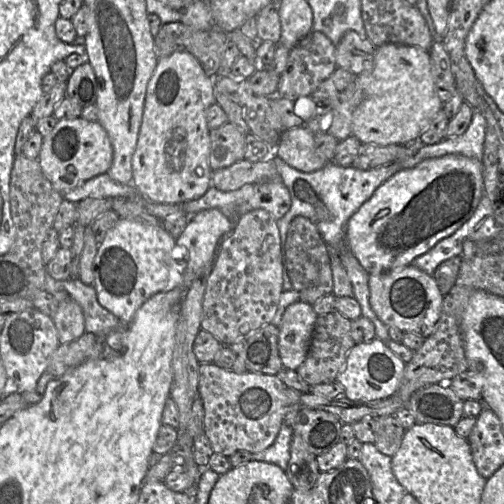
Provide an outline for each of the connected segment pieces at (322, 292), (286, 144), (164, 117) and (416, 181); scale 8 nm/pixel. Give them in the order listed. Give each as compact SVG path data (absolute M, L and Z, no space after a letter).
M296 217L290 225L285 242L285 271L291 280L293 290L283 291L272 324L279 327L286 308L298 301L313 305L322 297L332 294L334 281L331 266L331 248L323 239L319 229L308 218Z
M299 126L285 130L285 132L281 136L279 143L274 147L274 154L276 154L277 157L285 161L288 165L303 172L319 170L323 168L328 162L333 162L333 161L324 161L316 154L315 135L306 126Z
M177 51L158 59L147 86L143 119L132 157L132 184L143 197L155 203L183 204L202 197L212 187L213 171L209 165L211 140L207 111L215 102L214 80L204 72L192 54Z
M460 154L426 159L395 173L362 204L347 223L346 246L369 275L409 266L469 220L483 195L482 162Z

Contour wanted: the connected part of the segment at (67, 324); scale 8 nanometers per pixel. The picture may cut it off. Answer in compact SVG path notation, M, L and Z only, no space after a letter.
M73 300L59 302L51 319L57 328L60 344L68 344L85 333L83 311Z

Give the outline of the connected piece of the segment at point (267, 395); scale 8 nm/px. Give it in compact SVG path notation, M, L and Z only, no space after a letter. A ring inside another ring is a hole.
M214 363L199 366L198 396L204 406L204 433L213 451L227 458L239 450L252 454L271 446L292 405L287 387L277 375L236 374Z

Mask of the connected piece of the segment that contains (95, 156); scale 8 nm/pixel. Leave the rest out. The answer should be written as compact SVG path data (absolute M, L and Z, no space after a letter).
M82 117L60 119L43 138L38 160L53 187L64 194L85 181L108 172L113 161L113 148L107 131L98 121L87 121Z

